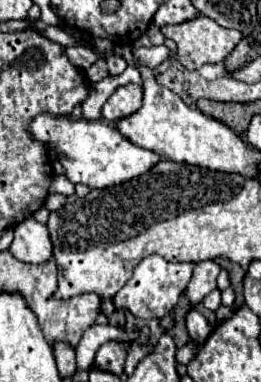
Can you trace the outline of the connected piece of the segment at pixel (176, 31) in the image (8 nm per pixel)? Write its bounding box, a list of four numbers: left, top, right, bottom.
[163,17,241,71]

